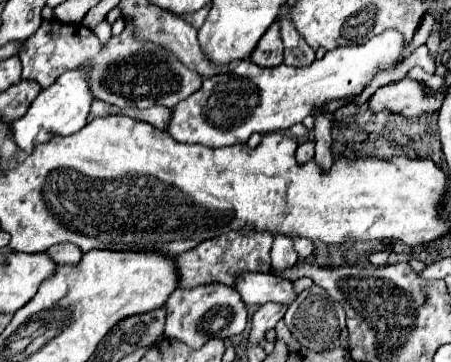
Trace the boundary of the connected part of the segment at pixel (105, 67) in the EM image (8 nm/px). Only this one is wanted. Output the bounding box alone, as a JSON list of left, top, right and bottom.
[19,19,199,109]

